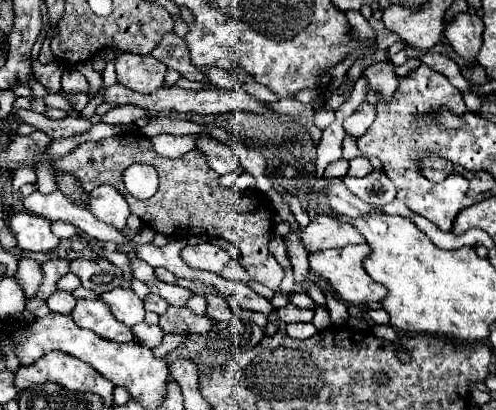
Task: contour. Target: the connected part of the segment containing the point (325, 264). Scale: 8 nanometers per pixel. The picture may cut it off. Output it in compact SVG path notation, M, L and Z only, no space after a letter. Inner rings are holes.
M357 244L357 246L345 246L345 248L337 248L337 250L321 250L317 254L309 254L309 270L323 278L325 282L329 282L333 294L345 302L347 306L361 306L367 302L379 302L383 300L383 296L387 294L387 288L383 288L381 284L377 284L375 280L371 280L367 276L367 272L363 272L363 258L369 254L369 246L367 244Z

